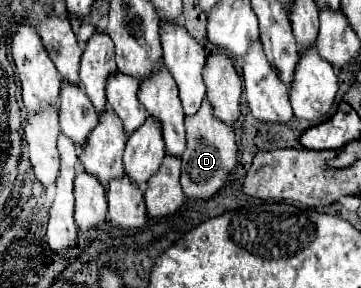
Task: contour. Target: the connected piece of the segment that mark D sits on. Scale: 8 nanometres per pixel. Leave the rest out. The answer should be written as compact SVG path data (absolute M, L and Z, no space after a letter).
M204 100L200 110L194 116L186 118L186 140L188 148L182 154L182 188L184 194L192 200L210 200L226 182L230 170L236 166L238 160L238 146L234 138L234 130L226 128L220 120L214 120L210 112L210 102Z

